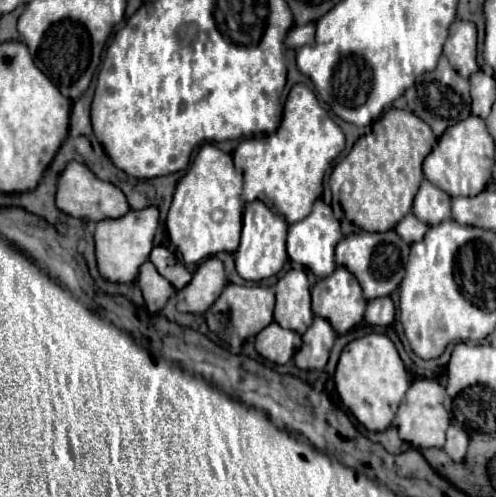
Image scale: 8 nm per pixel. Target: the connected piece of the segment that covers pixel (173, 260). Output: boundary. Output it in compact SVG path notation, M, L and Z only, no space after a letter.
M156 246L150 254L150 260L154 262L154 266L158 268L158 272L176 288L180 290L182 286L186 286L192 278L192 274L188 272L188 268L184 264L178 262L178 258L166 250L164 246Z

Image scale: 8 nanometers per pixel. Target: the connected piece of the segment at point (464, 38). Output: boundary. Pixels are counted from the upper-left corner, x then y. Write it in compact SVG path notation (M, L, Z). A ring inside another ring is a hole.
M454 20L448 38L444 42L444 56L450 60L450 66L462 76L468 78L478 70L476 64L476 26L466 20Z

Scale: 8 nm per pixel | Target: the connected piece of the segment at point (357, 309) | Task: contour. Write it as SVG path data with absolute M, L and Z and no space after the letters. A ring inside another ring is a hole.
M340 266L330 278L316 282L312 288L312 308L314 314L326 318L338 334L346 334L362 322L366 300L358 280Z

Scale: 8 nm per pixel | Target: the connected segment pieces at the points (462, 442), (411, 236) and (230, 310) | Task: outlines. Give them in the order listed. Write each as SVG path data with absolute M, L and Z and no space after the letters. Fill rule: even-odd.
M450 426L446 432L446 444L444 444L444 452L454 460L454 462L462 462L464 454L468 448L468 434L458 428L458 426Z
M406 214L406 216L396 224L394 230L398 232L398 236L402 236L402 240L406 240L408 244L412 244L412 242L422 240L422 236L426 234L428 226L422 224L414 214Z
M228 284L222 292L222 296L208 308L204 314L204 320L220 340L228 342L230 346L240 346L246 338L256 336L266 324L272 322L272 310L274 310L274 292L266 286L236 286Z

